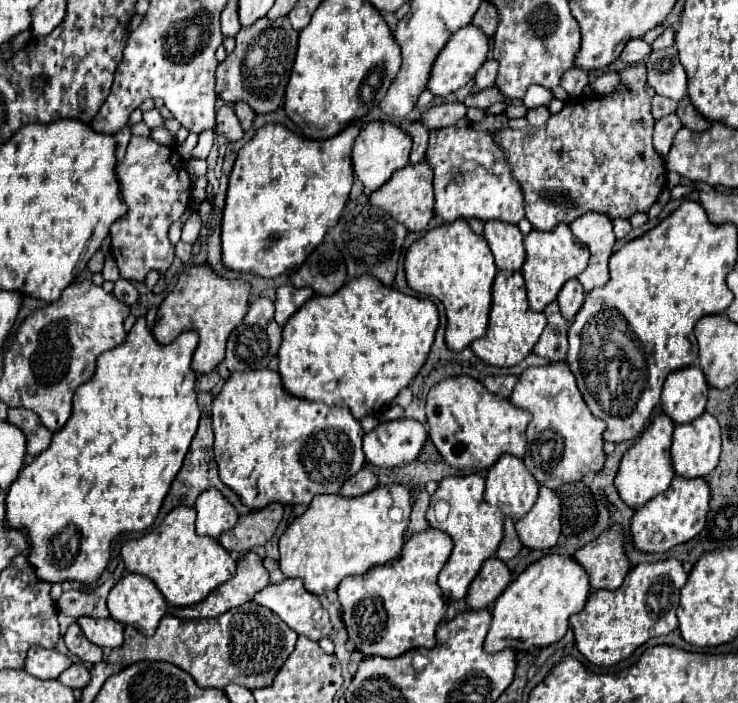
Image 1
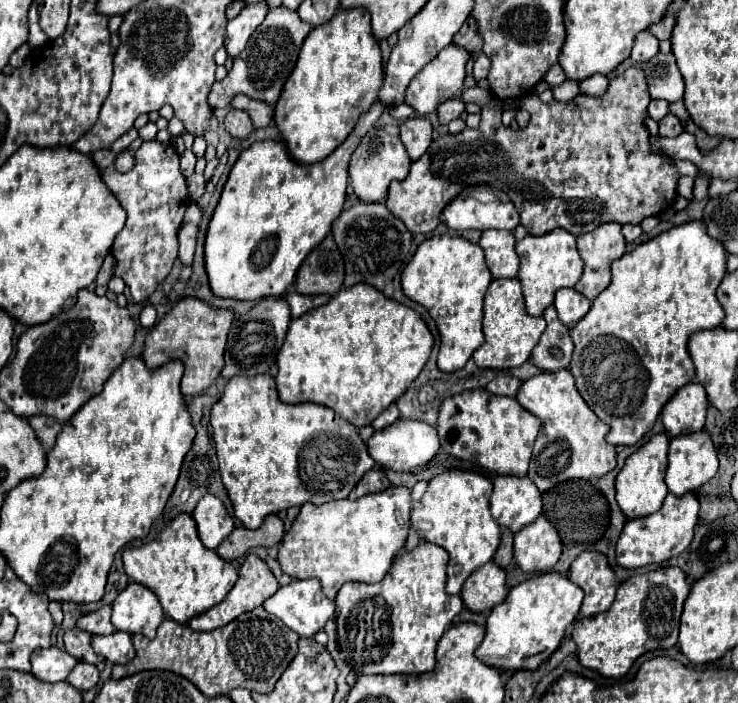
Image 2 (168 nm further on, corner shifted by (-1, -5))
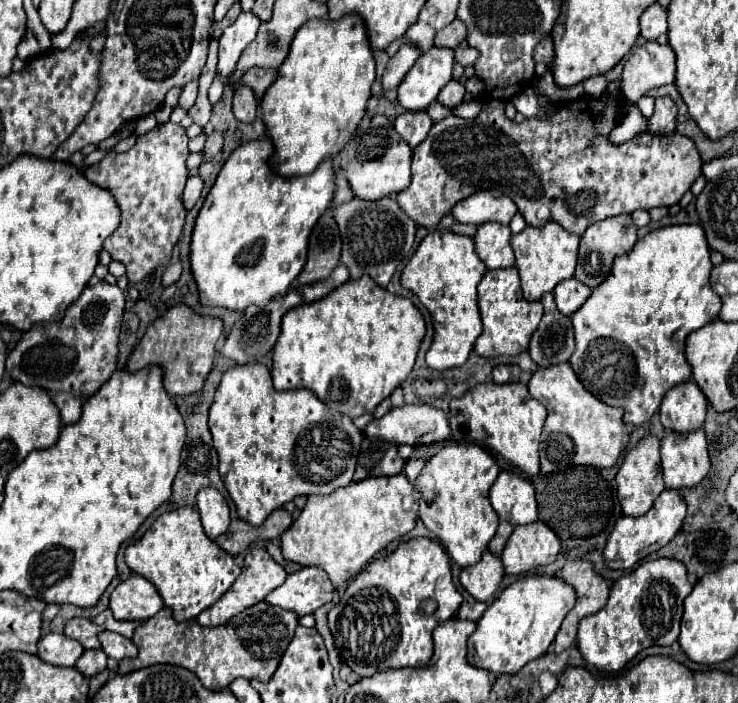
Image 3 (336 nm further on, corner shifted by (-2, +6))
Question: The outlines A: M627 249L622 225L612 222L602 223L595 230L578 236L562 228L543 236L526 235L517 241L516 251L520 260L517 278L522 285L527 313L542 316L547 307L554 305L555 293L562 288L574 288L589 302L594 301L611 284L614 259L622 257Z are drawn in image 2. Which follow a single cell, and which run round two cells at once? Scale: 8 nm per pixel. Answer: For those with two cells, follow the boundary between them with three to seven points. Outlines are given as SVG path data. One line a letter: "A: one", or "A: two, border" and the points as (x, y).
A: two, border (576, 236), (576, 250), (583, 261), (583, 269), (582, 275), (574, 287)

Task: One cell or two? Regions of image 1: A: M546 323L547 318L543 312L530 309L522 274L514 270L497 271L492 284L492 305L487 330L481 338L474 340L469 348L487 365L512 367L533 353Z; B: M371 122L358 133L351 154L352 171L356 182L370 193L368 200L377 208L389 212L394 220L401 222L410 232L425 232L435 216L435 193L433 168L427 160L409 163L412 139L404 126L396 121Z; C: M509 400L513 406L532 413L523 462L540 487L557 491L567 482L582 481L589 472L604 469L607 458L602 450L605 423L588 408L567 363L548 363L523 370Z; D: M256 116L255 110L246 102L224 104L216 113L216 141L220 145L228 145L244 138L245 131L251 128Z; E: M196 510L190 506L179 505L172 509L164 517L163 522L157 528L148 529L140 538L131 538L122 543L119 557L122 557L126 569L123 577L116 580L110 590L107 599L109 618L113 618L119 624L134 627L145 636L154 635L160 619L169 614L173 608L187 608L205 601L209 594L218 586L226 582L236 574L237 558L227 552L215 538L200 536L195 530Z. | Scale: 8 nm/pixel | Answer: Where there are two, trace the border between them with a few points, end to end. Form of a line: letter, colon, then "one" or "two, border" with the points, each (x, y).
A: one
B: two, border (409, 163), (396, 169), (387, 181), (370, 193)
C: one
D: two, border (233, 104), (233, 110), (244, 131)
E: two, border (124, 572), (145, 575), (162, 594), (170, 608)

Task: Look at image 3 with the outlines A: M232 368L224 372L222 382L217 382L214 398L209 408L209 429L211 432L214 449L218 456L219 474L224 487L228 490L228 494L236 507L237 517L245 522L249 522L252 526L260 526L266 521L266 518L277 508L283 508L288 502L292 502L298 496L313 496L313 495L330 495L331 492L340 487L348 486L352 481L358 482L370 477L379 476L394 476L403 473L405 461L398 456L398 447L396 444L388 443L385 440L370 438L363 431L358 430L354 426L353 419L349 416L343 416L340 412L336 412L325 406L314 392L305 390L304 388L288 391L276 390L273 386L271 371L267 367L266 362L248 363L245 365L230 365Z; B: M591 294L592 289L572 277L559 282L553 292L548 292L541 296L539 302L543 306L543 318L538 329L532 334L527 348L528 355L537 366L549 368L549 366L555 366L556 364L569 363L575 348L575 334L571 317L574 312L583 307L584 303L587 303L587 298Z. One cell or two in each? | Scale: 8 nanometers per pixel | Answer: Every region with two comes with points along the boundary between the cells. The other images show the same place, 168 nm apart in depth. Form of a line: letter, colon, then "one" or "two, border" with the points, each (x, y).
A: two, border (364, 434), (359, 445), (359, 452), (352, 476), (353, 480)
B: two, border (553, 292), (555, 306), (562, 313), (570, 317)

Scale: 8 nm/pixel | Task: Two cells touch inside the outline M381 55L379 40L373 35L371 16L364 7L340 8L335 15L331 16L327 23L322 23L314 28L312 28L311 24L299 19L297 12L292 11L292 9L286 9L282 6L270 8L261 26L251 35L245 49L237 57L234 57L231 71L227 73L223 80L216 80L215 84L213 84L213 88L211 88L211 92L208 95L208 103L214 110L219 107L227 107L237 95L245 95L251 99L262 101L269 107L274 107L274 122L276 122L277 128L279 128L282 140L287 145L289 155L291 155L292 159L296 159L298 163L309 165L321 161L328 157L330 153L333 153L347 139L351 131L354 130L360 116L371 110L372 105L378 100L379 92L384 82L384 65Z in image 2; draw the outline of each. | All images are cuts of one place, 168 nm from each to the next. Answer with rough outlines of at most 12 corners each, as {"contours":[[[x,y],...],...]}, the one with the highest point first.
{"contours":[[[270,8],[231,71],[208,95],[275,107],[309,23]],[[364,7],[312,28],[274,107],[292,159],[333,153],[384,82]]]}

